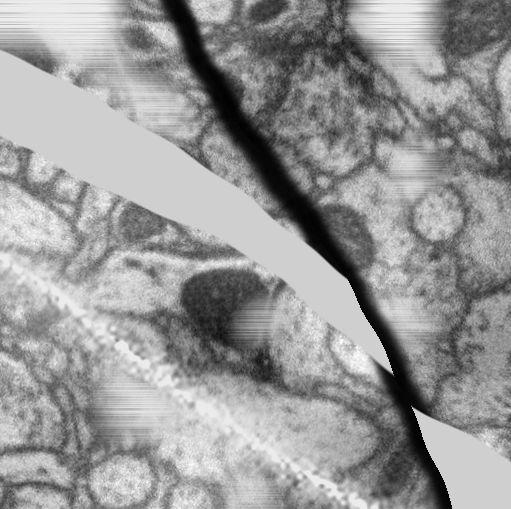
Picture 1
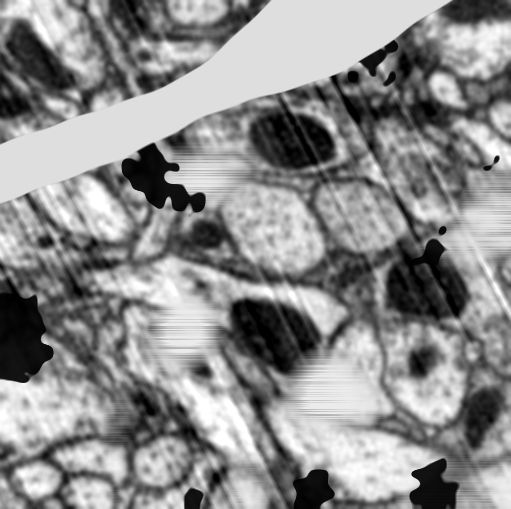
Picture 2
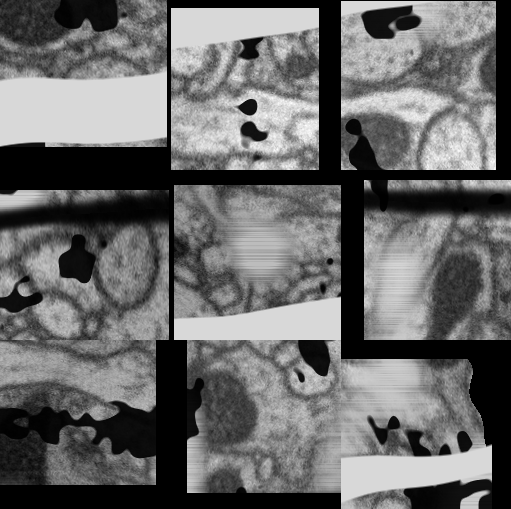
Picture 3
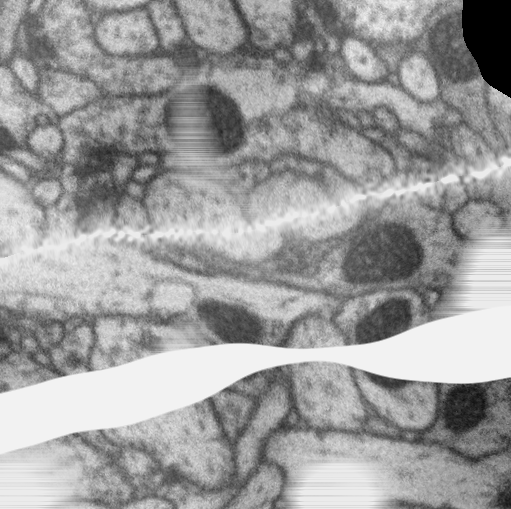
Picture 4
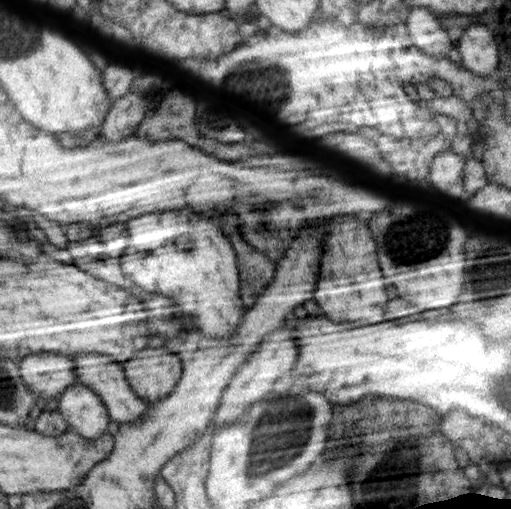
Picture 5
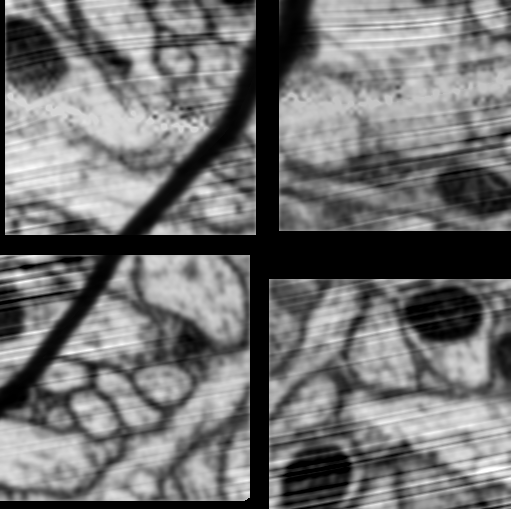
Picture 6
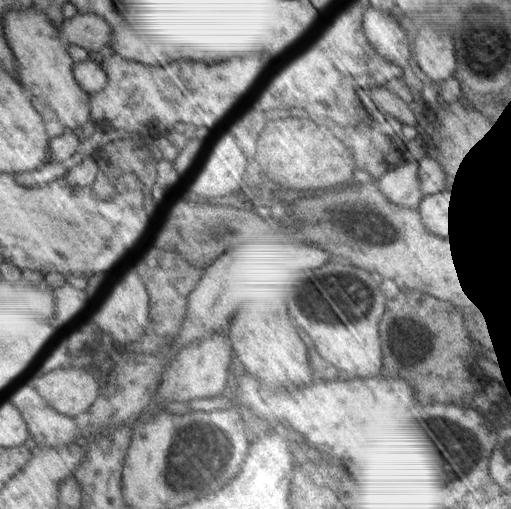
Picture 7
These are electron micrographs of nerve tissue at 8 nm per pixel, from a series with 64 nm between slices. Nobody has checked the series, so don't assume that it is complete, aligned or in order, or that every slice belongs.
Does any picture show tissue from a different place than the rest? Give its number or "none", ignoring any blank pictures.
none

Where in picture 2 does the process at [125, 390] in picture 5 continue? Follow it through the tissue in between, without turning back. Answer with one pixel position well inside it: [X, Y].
[90, 455]

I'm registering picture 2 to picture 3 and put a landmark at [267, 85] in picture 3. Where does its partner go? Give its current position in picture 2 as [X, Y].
[178, 250]

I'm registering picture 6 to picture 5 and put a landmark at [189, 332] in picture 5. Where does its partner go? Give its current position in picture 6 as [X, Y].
[196, 352]

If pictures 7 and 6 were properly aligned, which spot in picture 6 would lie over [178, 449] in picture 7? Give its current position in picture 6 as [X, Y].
[299, 470]

